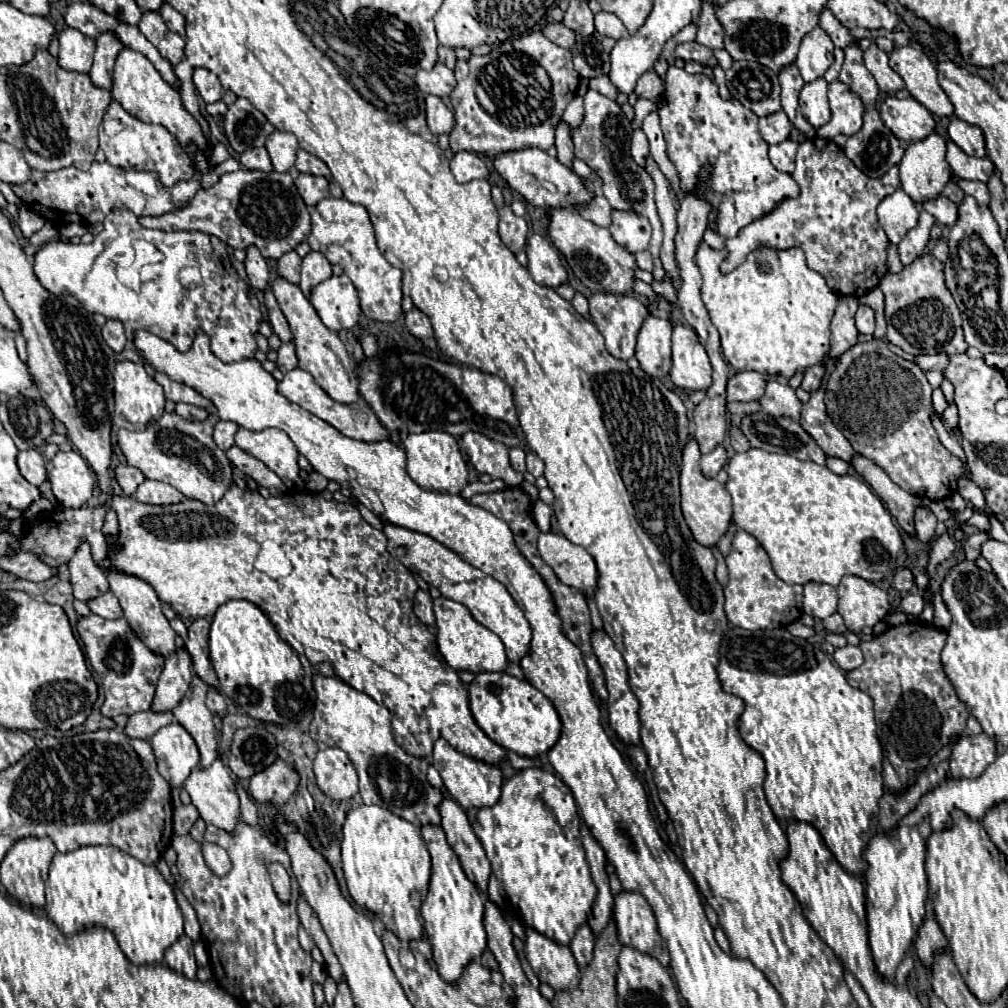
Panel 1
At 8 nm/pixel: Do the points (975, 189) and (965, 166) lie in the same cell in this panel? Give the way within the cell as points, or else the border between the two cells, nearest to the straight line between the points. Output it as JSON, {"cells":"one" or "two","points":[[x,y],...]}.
{"cells":"two","points":[[954,175],[956,177],[962,178],[963,180],[972,180],[986,183]]}

